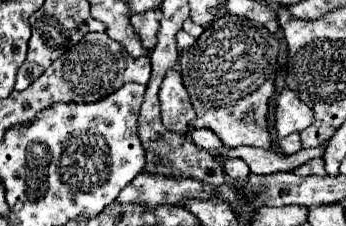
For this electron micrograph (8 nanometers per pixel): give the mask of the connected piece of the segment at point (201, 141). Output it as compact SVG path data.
M191 130L191 140L193 140L193 144L197 144L199 148L209 150L209 152L219 152L223 146L219 136L209 130Z

